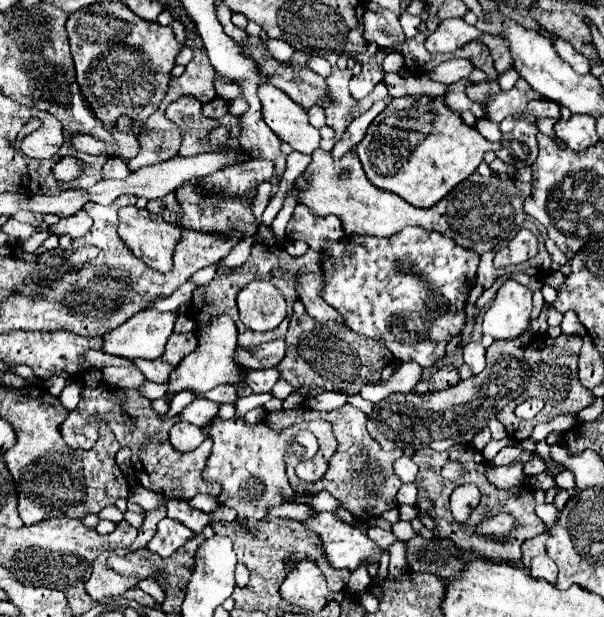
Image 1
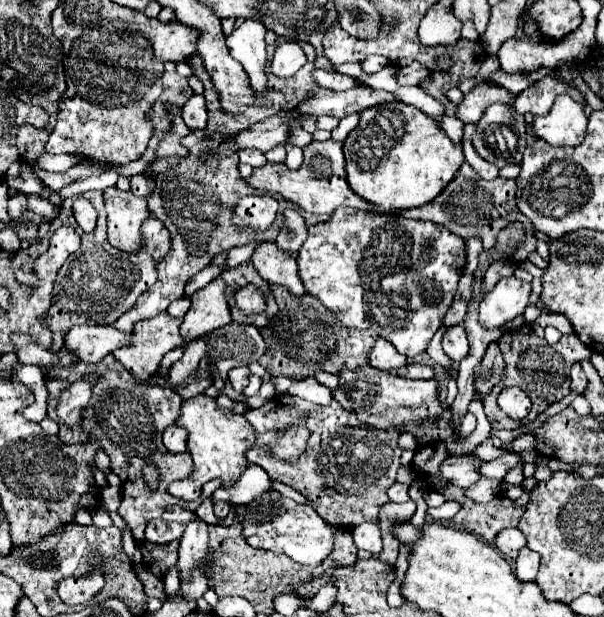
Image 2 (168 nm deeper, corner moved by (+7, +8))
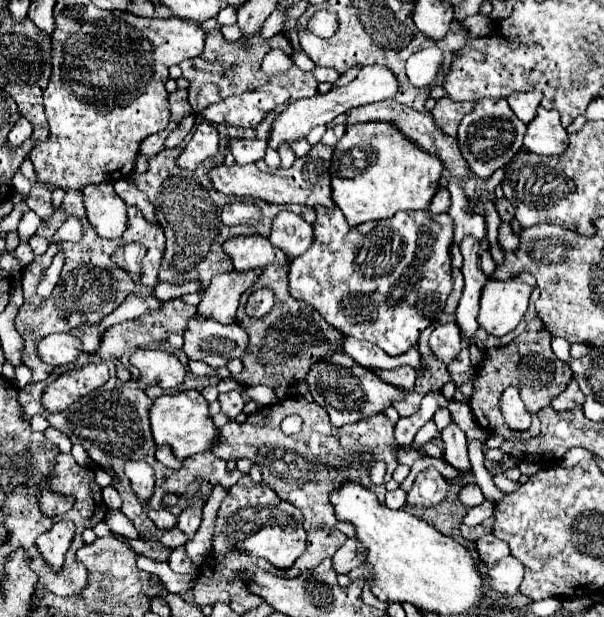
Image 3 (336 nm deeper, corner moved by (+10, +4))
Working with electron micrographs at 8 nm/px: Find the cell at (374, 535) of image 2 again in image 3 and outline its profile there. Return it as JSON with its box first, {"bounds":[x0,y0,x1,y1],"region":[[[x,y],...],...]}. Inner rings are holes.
{"bounds":[332,539,362,575],"region":[[[346,539],[346,543],[334,553],[332,557],[332,569],[336,573],[344,573],[348,575],[352,569],[356,569],[362,561],[358,561],[358,553],[356,553],[356,545],[354,539]]]}

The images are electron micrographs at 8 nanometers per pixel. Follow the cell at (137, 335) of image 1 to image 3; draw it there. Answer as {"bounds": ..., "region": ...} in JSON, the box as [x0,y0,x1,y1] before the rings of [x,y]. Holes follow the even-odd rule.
{"bounds":[38,333,78,367],"region":[[[52,333],[38,343],[38,357],[50,367],[60,367],[72,363],[78,353],[78,337],[72,333]]]}

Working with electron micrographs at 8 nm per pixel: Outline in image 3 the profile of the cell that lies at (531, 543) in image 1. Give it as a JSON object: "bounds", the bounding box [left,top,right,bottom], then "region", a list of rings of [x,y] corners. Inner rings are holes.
{"bounds":[476,535,510,567],"region":[[[484,535],[476,541],[476,551],[480,555],[480,561],[486,567],[494,567],[498,559],[506,557],[510,553],[508,545],[504,541],[498,541],[494,535]]]}

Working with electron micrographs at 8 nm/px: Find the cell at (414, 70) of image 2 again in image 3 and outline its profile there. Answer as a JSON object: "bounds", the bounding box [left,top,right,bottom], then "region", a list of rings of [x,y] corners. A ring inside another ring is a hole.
{"bounds":[268,65,398,149],"region":[[[378,65],[376,67],[366,67],[346,87],[332,89],[332,91],[324,93],[324,95],[314,95],[314,97],[308,97],[308,99],[302,99],[302,101],[288,103],[284,107],[284,111],[280,113],[280,117],[276,119],[276,123],[274,123],[272,135],[268,139],[268,145],[274,147],[274,149],[278,149],[278,145],[282,141],[292,143],[294,139],[306,137],[316,125],[326,125],[334,117],[338,117],[340,113],[346,113],[348,109],[354,109],[354,107],[360,107],[360,105],[368,105],[368,103],[374,103],[374,101],[382,101],[382,99],[390,99],[392,93],[396,93],[396,87],[398,87],[396,77],[388,69],[382,69]]]}

